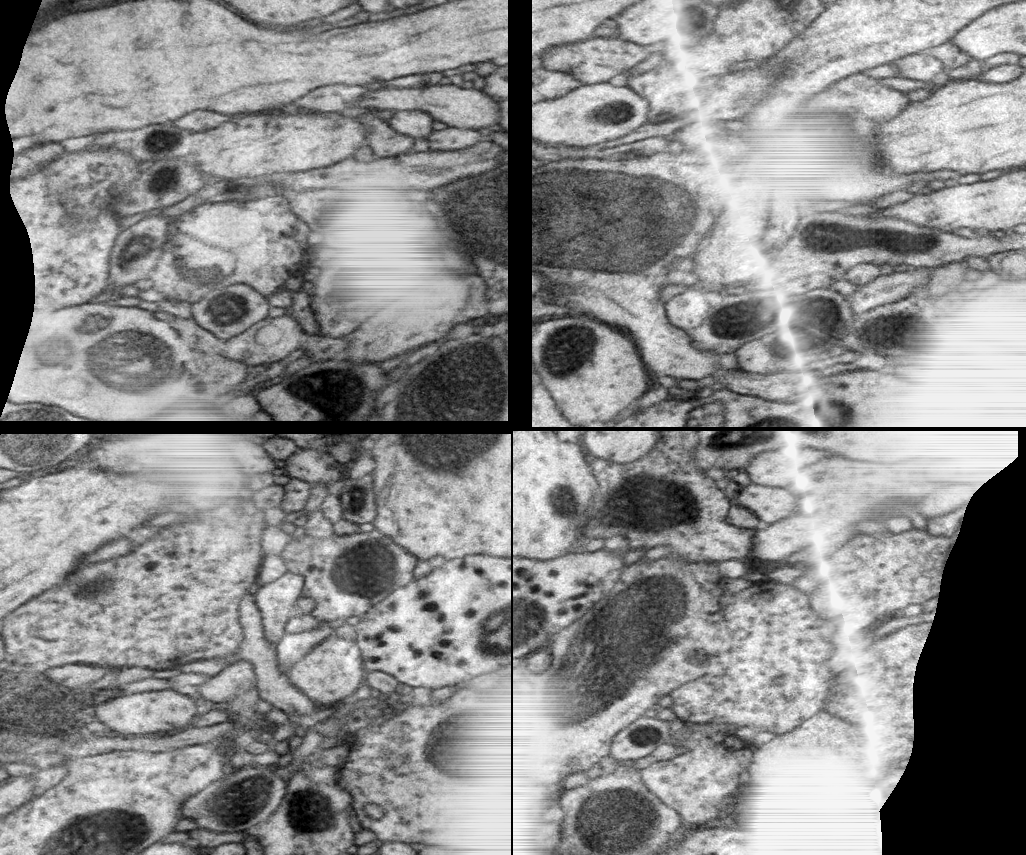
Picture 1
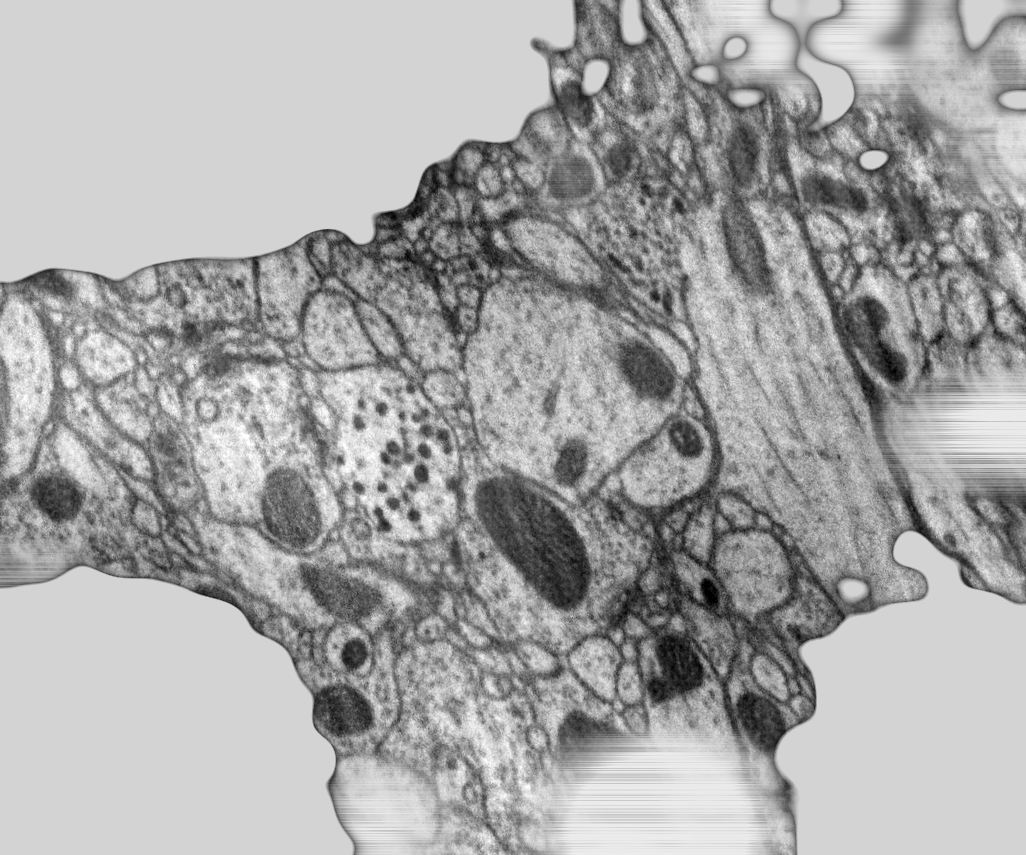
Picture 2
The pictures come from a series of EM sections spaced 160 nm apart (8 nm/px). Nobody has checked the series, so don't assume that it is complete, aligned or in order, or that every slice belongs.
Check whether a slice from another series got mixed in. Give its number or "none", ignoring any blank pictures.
none

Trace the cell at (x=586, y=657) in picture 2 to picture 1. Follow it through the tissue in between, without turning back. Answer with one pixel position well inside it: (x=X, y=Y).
(x=771, y=504)

